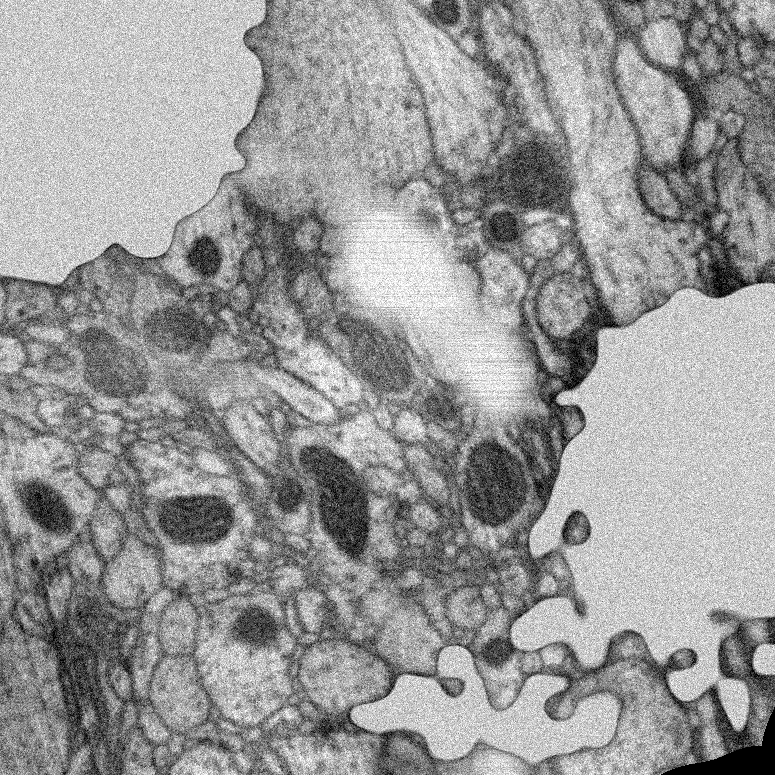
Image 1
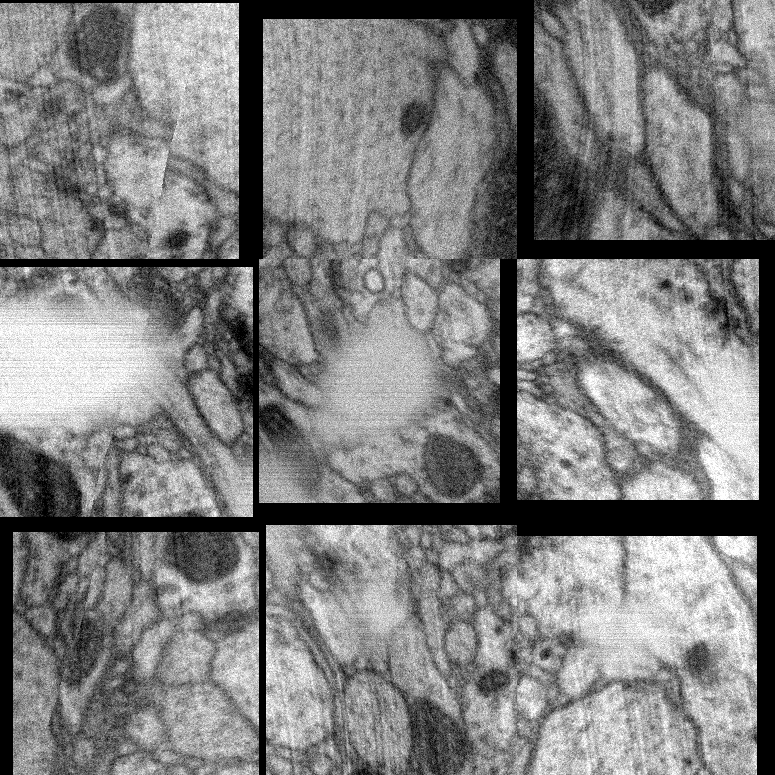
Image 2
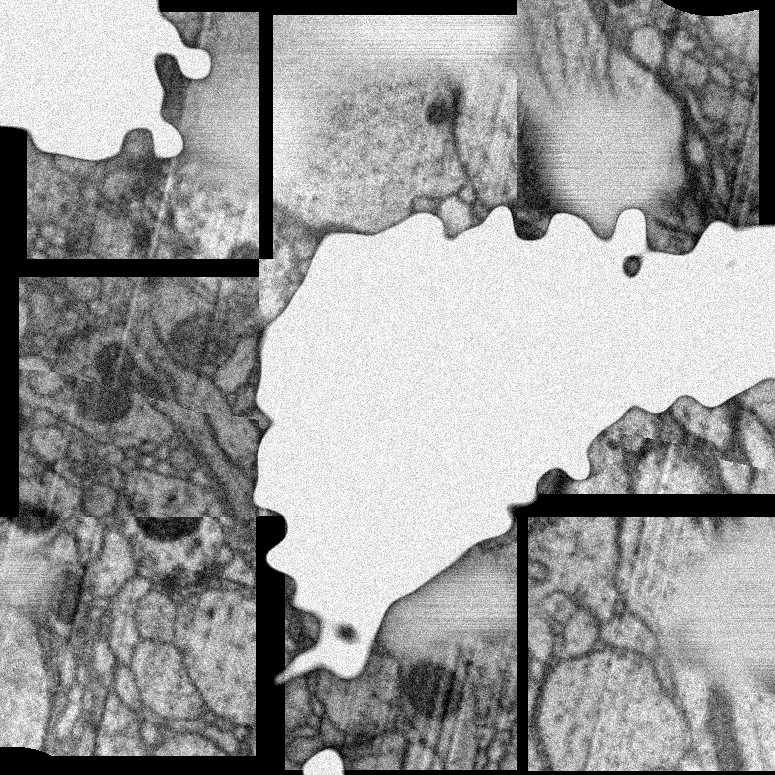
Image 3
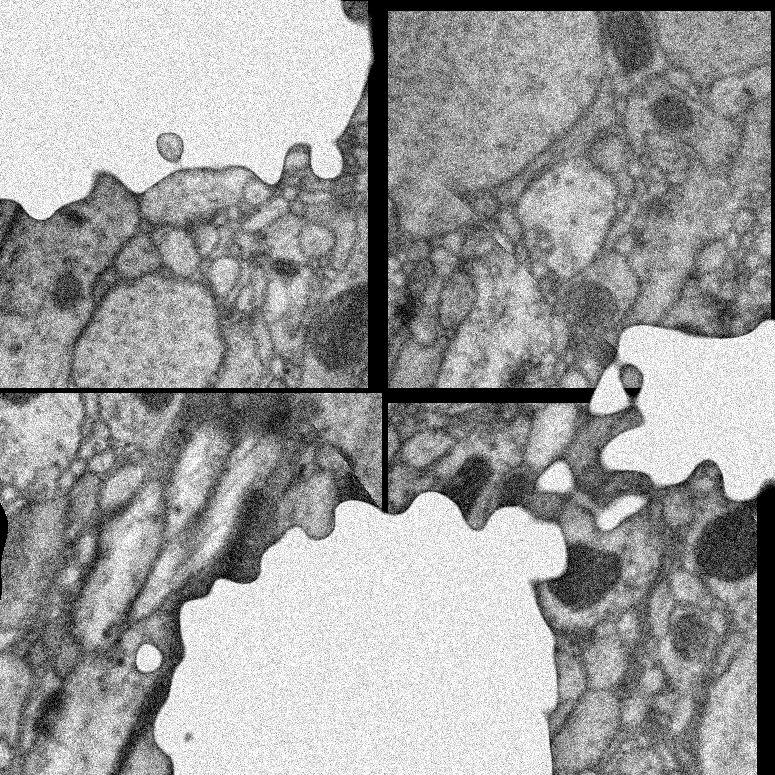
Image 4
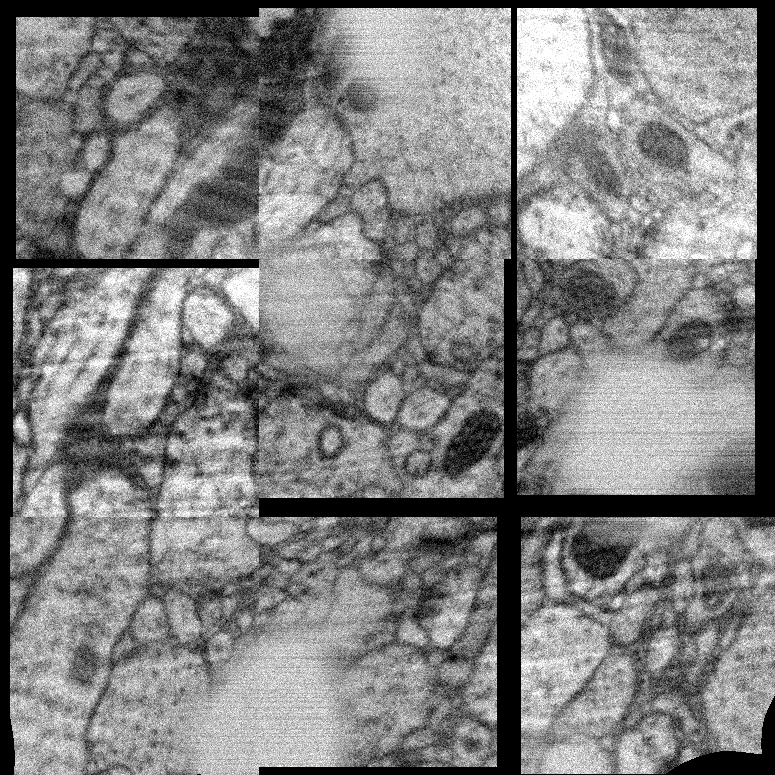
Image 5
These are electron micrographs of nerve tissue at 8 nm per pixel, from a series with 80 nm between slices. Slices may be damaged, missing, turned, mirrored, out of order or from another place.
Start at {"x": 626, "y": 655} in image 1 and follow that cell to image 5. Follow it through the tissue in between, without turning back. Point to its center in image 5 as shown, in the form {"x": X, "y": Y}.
{"x": 149, "y": 624}

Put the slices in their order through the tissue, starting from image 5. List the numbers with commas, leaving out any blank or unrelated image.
5, 4, 2, 3, 1

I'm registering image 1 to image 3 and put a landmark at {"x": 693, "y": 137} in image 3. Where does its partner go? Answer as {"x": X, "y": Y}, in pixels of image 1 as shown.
{"x": 703, "y": 129}

